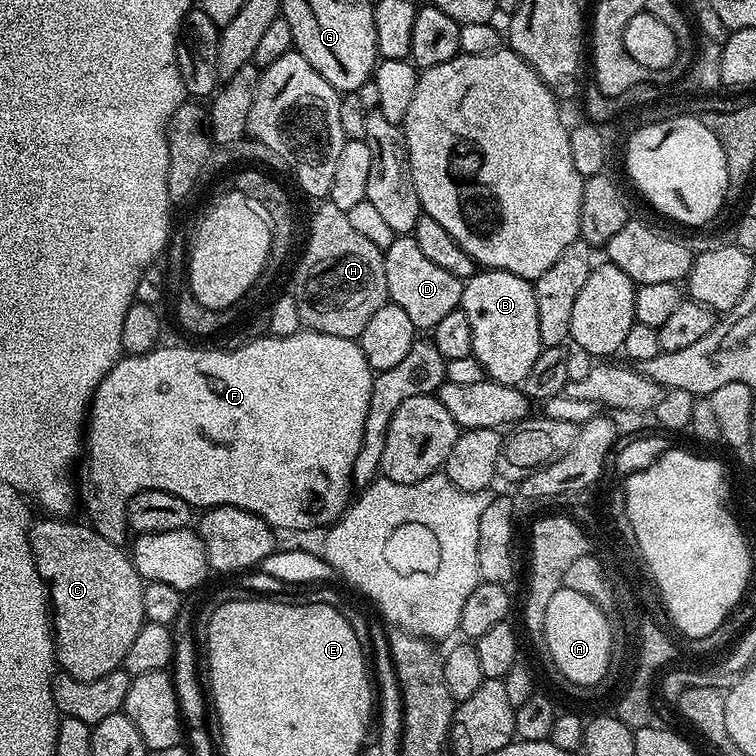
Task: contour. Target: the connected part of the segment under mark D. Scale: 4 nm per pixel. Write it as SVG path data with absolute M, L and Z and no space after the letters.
M397 235L396 240L383 249L383 253L389 301L402 306L402 311L409 316L410 322L414 322L416 329L430 330L438 326L445 314L450 314L450 310L460 306L464 281L442 270L442 266L430 262L412 235Z

